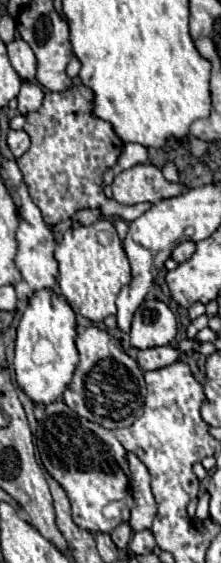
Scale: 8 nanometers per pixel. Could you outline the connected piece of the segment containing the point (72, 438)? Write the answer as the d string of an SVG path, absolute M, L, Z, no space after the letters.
M62 400L52 402L44 408L44 418L40 426L40 436L36 436L36 444L40 450L40 458L46 466L46 470L54 476L54 480L66 490L70 504L72 504L72 518L74 522L90 532L112 532L120 522L130 518L130 508L134 506L132 494L130 494L130 470L126 462L126 450L118 442L112 430L98 426L96 422L90 422L78 414L74 414Z

